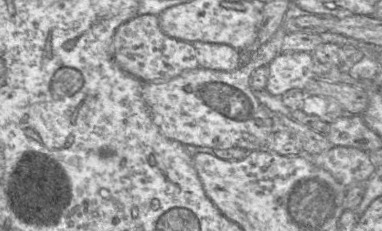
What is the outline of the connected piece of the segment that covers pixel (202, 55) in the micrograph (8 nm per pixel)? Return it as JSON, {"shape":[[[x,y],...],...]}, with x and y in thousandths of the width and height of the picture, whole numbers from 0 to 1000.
{"shape":[[[505,182],[521,290],[568,307],[613,307],[634,273],[634,229],[592,190]]]}

